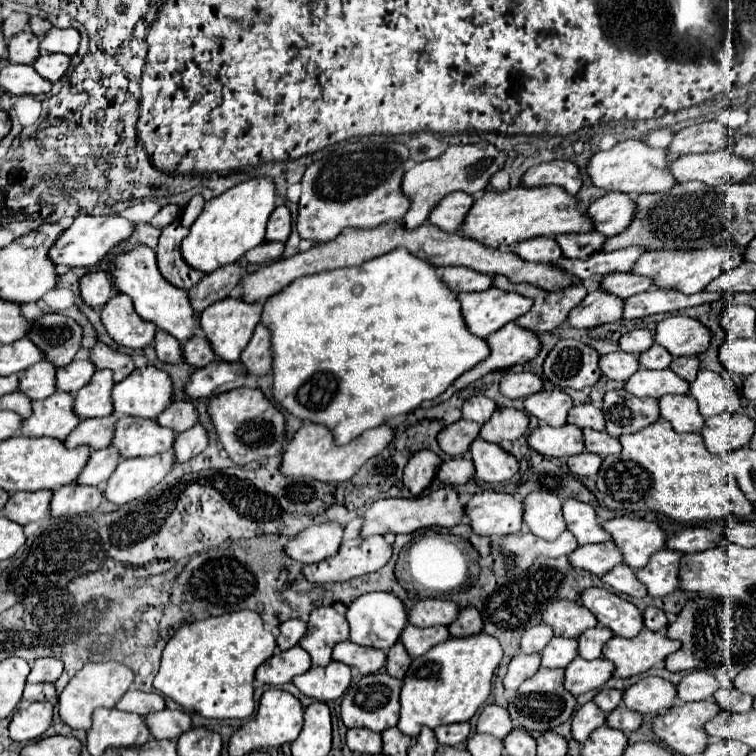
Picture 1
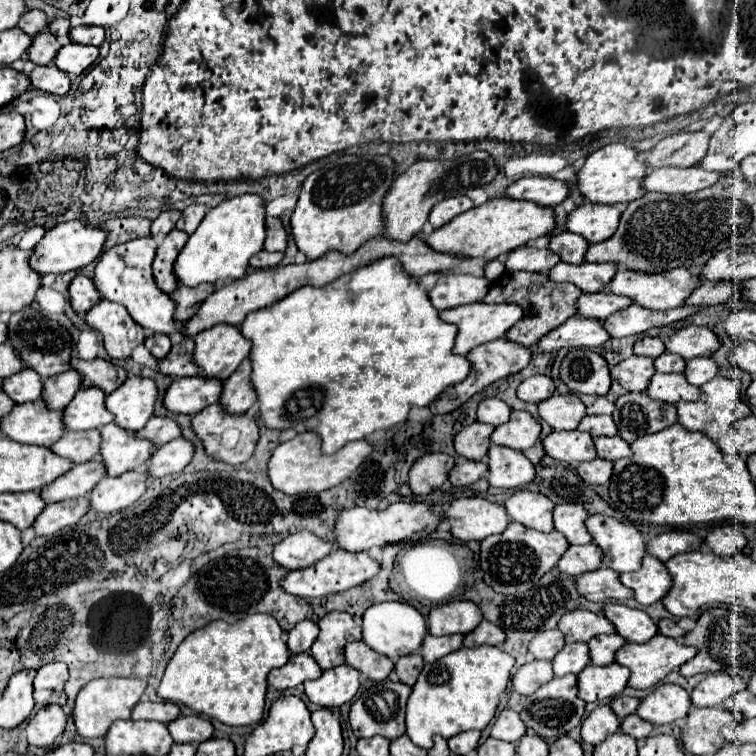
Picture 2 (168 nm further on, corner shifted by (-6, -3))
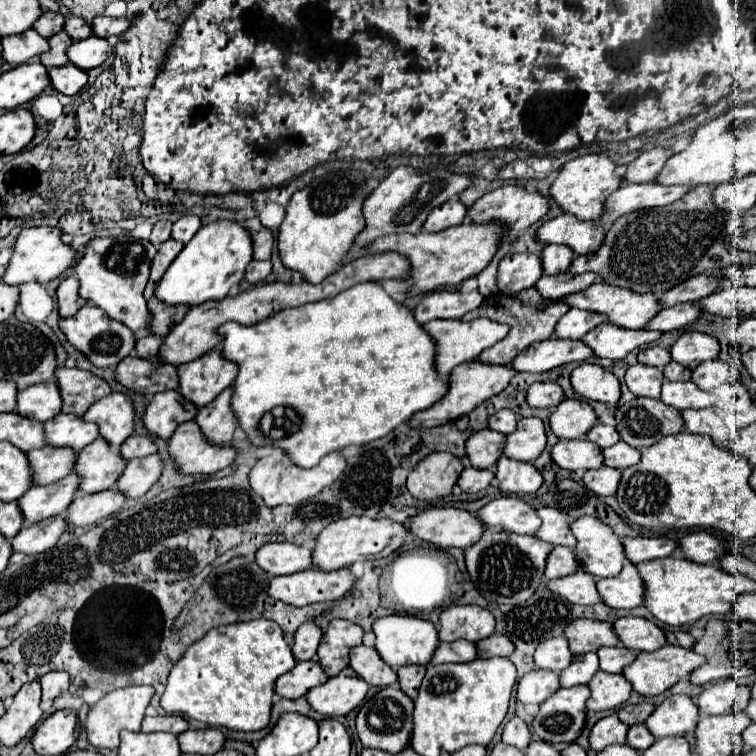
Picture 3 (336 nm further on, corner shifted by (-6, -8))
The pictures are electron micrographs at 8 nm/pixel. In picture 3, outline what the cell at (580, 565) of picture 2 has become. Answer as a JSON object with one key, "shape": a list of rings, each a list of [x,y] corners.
{"shape":[[[553,547],[553,553],[549,555],[547,569],[545,569],[545,579],[559,579],[569,573],[575,573],[579,569],[579,561],[573,549],[569,547]]]}

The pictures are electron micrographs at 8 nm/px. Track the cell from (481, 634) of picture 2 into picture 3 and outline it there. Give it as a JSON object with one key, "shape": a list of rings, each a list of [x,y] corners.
{"shape":[[[493,635],[485,637],[475,643],[479,657],[509,657],[513,653],[513,643],[505,635]]]}

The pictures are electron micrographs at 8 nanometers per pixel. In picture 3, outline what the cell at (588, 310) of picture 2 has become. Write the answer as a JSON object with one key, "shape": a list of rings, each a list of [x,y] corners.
{"shape":[[[573,307],[557,323],[555,335],[561,339],[581,339],[587,331],[591,331],[595,325],[601,325],[605,321],[607,321],[607,317],[603,313],[581,311],[581,309]]]}

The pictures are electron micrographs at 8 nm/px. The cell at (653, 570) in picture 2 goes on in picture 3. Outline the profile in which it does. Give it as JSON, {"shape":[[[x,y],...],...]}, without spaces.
{"shape":[[[625,561],[625,569],[617,577],[597,581],[597,589],[605,605],[613,609],[635,609],[645,601],[645,581],[635,563]]]}

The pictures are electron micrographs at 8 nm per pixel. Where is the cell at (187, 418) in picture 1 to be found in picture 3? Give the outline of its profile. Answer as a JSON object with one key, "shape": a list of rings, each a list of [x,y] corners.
{"shape":[[[131,435],[123,445],[121,445],[121,455],[125,459],[135,459],[135,457],[145,457],[157,453],[157,445],[149,435]]]}

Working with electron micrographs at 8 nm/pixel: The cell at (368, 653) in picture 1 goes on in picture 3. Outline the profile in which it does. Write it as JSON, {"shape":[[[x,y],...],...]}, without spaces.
{"shape":[[[353,647],[349,667],[373,687],[389,687],[397,681],[395,671],[379,657],[379,653],[373,647]]]}

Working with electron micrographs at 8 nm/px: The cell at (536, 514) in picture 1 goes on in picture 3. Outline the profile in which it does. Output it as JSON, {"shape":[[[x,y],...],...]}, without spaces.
{"shape":[[[497,497],[491,503],[487,503],[481,511],[477,511],[477,517],[487,525],[501,525],[503,529],[509,529],[513,533],[537,533],[541,527],[541,519],[527,501],[519,497]]]}

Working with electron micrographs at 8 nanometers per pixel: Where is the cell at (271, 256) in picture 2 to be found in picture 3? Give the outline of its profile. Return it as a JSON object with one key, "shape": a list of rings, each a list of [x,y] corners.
{"shape":[[[251,261],[249,269],[245,273],[245,279],[249,283],[261,283],[261,281],[265,281],[269,277],[271,267],[273,267],[271,261]]]}

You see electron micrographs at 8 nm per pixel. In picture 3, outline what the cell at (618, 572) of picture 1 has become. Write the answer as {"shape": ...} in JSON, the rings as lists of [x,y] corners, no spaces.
{"shape":[[[579,569],[577,573],[569,577],[561,577],[555,581],[547,581],[547,587],[553,589],[555,593],[563,595],[567,601],[587,601],[587,603],[577,603],[577,605],[597,605],[601,603],[601,595],[597,593],[597,577],[591,573],[585,573]]]}

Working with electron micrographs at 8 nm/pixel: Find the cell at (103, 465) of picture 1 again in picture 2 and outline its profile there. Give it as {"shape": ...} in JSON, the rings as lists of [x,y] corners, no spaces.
{"shape":[[[99,458],[75,464],[71,472],[65,472],[65,476],[59,476],[57,480],[53,480],[53,484],[41,488],[41,498],[47,504],[51,504],[87,496],[93,490],[93,484],[97,484],[103,476],[105,476],[105,464]]]}

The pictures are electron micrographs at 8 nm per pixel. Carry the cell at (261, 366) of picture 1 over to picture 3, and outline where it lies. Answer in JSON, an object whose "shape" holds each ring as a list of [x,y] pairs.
{"shape":[[[227,387],[195,417],[203,435],[215,445],[227,445],[233,439],[235,429],[239,427],[239,419],[231,407],[231,397],[233,397],[233,387]]]}

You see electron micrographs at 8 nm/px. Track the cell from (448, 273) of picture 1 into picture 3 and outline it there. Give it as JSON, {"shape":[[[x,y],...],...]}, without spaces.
{"shape":[[[433,291],[427,293],[421,303],[415,307],[415,319],[427,323],[431,319],[461,319],[467,311],[477,309],[483,303],[479,291],[461,293],[461,291]]]}

